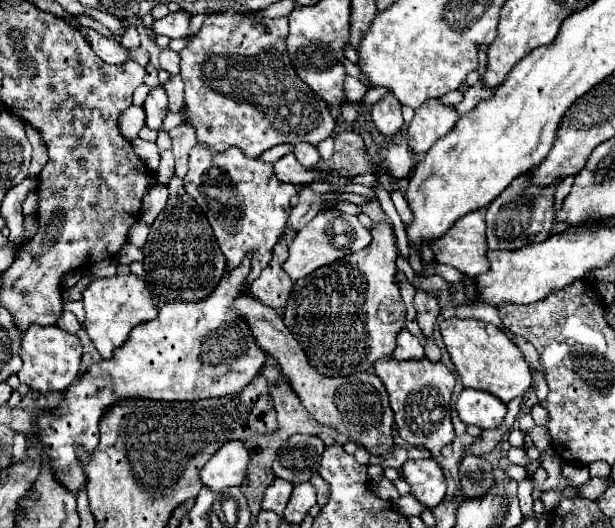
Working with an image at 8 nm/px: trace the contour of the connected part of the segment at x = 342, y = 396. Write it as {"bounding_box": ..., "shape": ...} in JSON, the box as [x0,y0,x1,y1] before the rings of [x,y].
{"bounding_box":[234,295,396,459],"shape":[[[240,295],[240,299],[236,299],[234,309],[242,317],[248,317],[248,325],[252,325],[252,333],[256,333],[260,347],[268,349],[268,353],[278,361],[284,377],[288,379],[290,387],[296,391],[296,395],[300,397],[304,409],[310,413],[312,419],[360,443],[368,453],[376,455],[378,459],[392,457],[396,447],[392,441],[396,431],[394,413],[388,405],[388,393],[374,373],[354,373],[350,377],[322,375],[308,363],[298,341],[292,337],[282,317],[272,307],[260,303],[250,295]]]}

